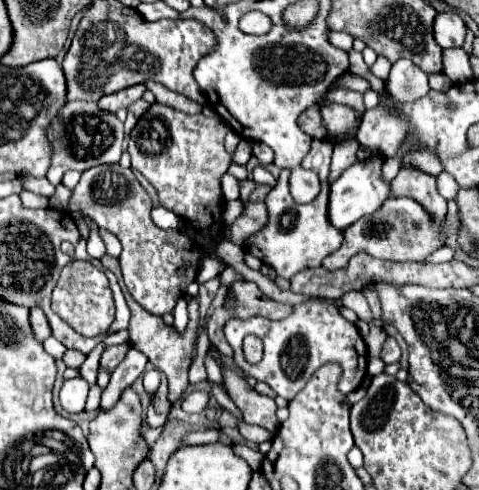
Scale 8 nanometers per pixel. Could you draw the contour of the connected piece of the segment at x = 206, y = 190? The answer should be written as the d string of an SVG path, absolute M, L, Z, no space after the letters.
M151 103L139 117L129 135L131 167L139 169L157 189L163 207L171 209L179 217L195 223L205 235L215 237L215 229L221 223L221 175L231 165L231 155L223 147L227 121L221 117L205 117L203 113L187 115L161 103Z

